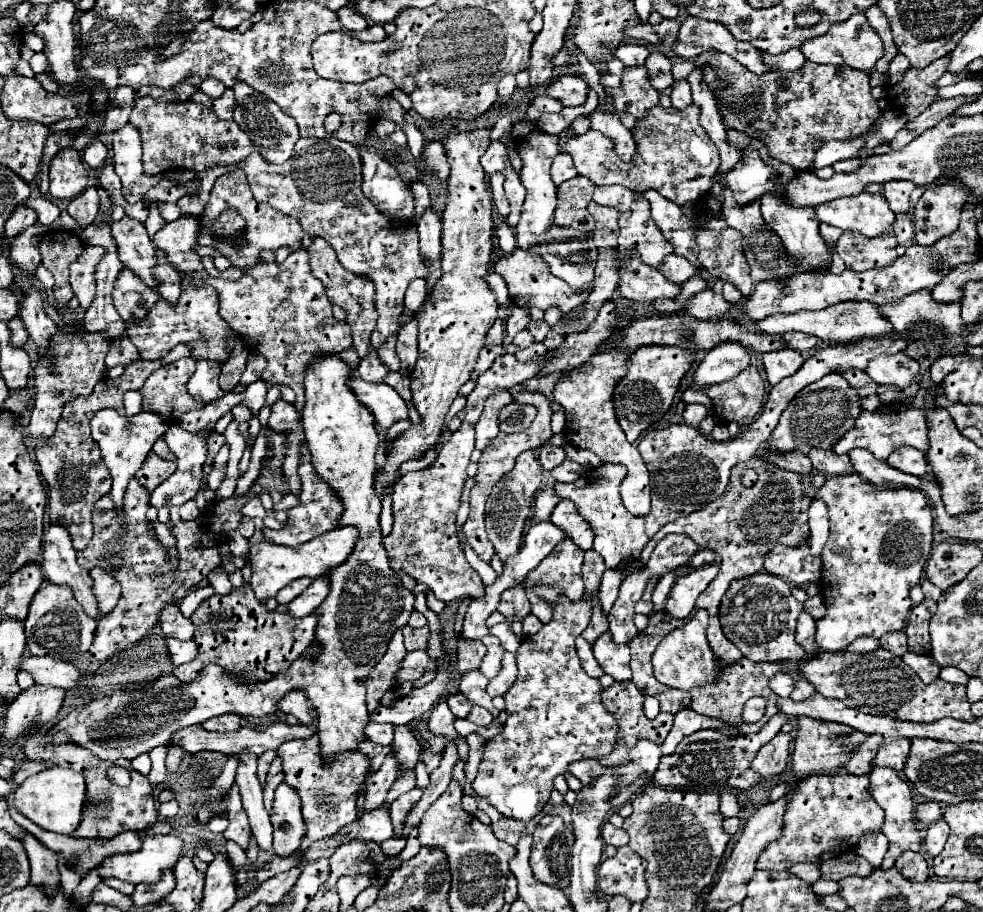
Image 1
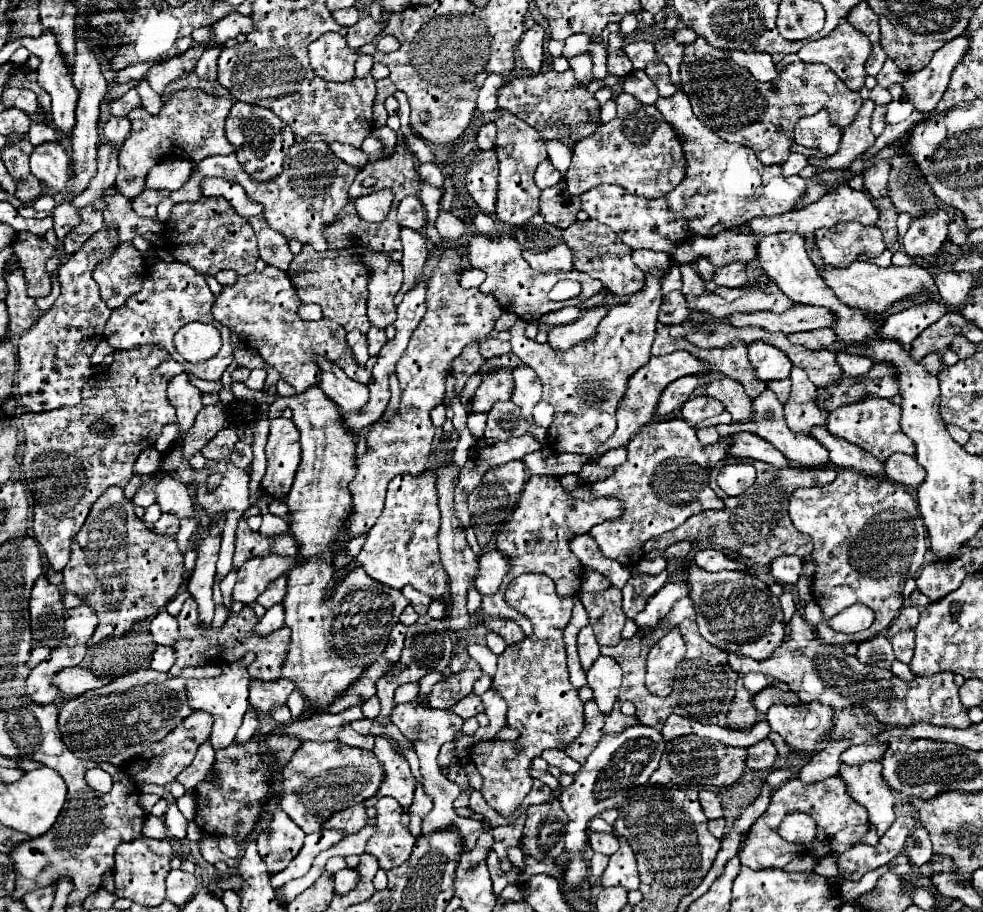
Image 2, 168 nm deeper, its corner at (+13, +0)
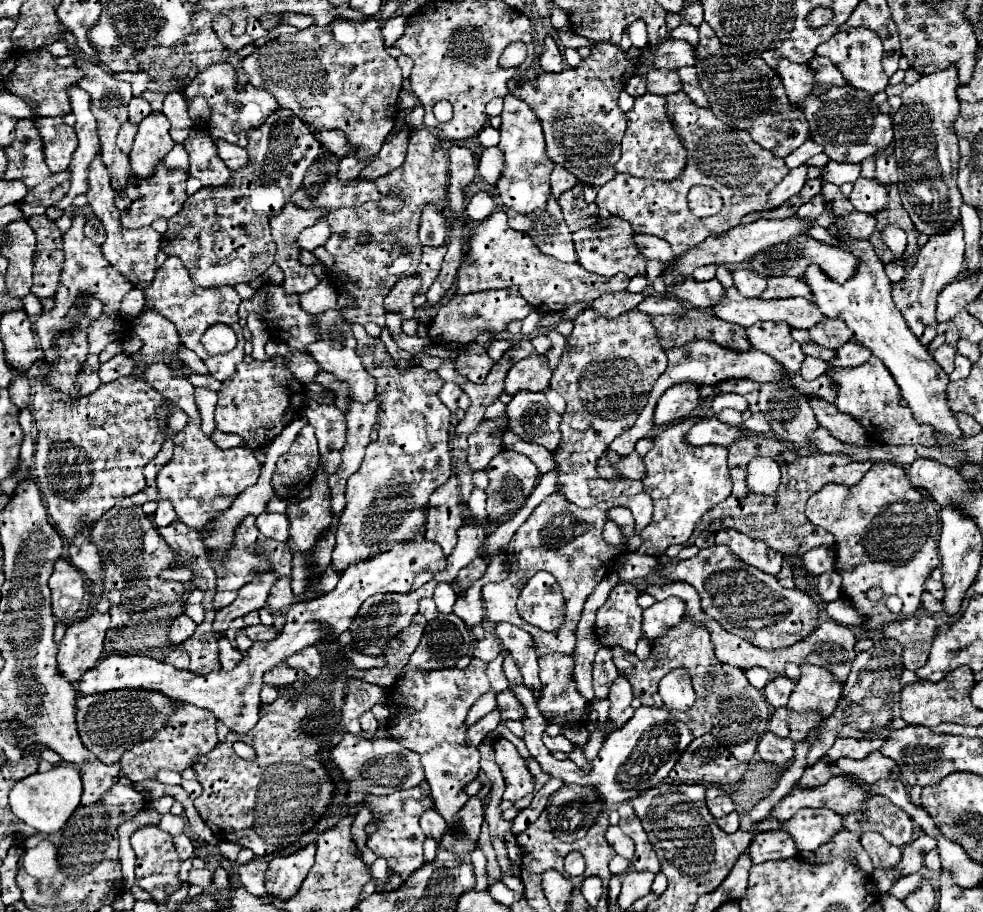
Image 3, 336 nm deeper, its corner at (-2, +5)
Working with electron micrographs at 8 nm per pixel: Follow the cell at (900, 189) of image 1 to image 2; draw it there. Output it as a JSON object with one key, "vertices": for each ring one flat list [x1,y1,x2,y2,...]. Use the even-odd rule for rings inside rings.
{"vertices":[[879,161,877,165,873,165,873,169,867,169,863,173,863,181,865,181,865,189,871,197,887,197,889,195,889,187,887,187,887,179,889,179,889,163,887,161]]}

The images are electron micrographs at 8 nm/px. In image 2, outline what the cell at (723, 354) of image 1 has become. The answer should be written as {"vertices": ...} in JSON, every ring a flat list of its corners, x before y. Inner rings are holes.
{"vertices":[[681,377,665,387,665,393,661,393,661,401,657,401,657,417,665,417,677,407,681,407,687,399,693,397,697,385,701,383,701,377]]}

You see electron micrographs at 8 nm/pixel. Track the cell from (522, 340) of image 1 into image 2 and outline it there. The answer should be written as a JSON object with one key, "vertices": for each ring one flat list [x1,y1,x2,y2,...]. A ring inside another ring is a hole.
{"vertices":[[487,337,485,341,479,343,479,353,481,353,483,359,491,359,495,355,503,355,503,353,509,353,509,351,511,351,509,341,499,341,499,339]]}

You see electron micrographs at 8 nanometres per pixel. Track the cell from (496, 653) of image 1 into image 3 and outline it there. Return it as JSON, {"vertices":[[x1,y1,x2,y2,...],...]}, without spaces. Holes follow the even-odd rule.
{"vertices":[[472,658,464,670,444,668,436,672,408,672,404,680,396,680,398,694,388,694,392,708,388,718,388,736,398,740,404,748,418,752,426,772,426,780,436,802,436,810,448,826,456,826,456,812,468,802,464,786,480,772,480,754,466,744,464,716,468,708,490,690,486,678,488,662]]}

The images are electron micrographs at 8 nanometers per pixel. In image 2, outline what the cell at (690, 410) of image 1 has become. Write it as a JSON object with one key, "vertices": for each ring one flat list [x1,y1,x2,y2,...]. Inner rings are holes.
{"vertices":[[699,395,699,397,693,397,689,399,683,409,681,409,681,417,691,423,691,425,697,425,709,417,715,417,719,413,723,413,725,407,719,405,717,399,713,397,707,397,707,395]]}

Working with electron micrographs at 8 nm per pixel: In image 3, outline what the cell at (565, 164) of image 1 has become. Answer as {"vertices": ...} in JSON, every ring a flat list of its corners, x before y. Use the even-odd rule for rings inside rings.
{"vertices":[[560,164,554,166,552,174,550,174,550,184,552,184,552,196,558,198,562,192,566,192,568,188,572,188,578,182,576,176,572,176,566,168,562,168]]}

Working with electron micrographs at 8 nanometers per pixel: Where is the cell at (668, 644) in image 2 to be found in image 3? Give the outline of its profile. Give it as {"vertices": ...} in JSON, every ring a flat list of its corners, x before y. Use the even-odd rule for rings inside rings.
{"vertices":[[686,668,670,670,658,686,658,694,664,704,672,710,686,710,694,704,694,690,690,684,690,676]]}

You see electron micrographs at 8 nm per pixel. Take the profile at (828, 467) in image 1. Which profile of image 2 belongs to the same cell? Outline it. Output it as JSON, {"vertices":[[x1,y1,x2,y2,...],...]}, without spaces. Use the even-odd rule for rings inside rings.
{"vertices":[[765,391,759,397,753,399,753,417,747,423,741,425,721,425,717,427,717,431,721,435,733,435,739,431,751,431,759,437,763,437,765,441,769,441,775,449,779,449,789,461,797,463,797,465,805,465,805,467,821,467,829,463,829,451,811,435,803,435,803,433,791,433,791,429,785,425,785,413,783,413,783,403,779,403,777,395,773,391]]}

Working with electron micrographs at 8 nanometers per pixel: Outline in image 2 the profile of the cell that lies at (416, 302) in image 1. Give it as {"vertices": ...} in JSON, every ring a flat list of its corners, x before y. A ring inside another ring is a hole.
{"vertices":[[402,227,401,243,403,247,401,265,403,265,403,271,405,271,405,283,401,287,401,293,395,295,395,305,399,305,403,301,403,295,411,287,415,287,428,257,427,239,421,233,413,233,413,231,409,231,409,228],[419,262,423,262,423,267]]}

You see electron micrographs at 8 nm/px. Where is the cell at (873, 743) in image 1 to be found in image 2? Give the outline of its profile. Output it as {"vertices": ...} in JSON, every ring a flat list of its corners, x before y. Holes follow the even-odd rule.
{"vertices":[[835,741,831,745,827,745,821,753,813,755,801,769,801,775,799,779,809,785,809,783,817,783,817,781,823,781,827,777,835,777,837,771,839,771,839,765,841,765,841,759,839,755,849,747,851,743,849,741]]}

